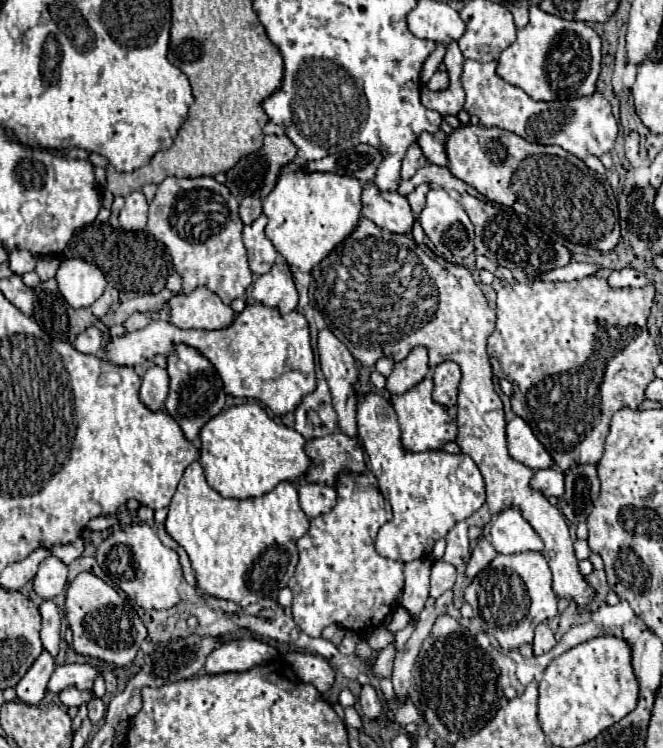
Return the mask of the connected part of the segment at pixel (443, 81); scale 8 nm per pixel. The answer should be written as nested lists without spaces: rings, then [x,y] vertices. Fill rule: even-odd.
[[[436,70],[436,74],[430,78],[430,82],[426,84],[430,90],[444,90],[448,88],[448,74],[442,70]]]

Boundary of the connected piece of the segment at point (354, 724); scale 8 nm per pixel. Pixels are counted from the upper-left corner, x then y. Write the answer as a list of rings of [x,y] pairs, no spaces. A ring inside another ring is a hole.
[[[346,708],[346,712],[344,712],[344,722],[346,722],[346,726],[350,726],[350,728],[362,730],[362,718],[360,718],[360,714],[358,714],[354,708]]]

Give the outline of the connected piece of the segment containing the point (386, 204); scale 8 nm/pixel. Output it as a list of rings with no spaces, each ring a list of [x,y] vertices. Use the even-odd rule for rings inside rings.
[[[372,182],[362,188],[362,216],[390,232],[410,232],[414,214],[410,204],[398,192],[382,192]]]

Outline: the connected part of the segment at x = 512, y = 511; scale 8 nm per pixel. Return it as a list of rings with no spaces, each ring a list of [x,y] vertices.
[[[506,508],[496,514],[490,528],[490,542],[500,554],[518,554],[530,550],[540,552],[544,548],[540,536],[516,508]]]

